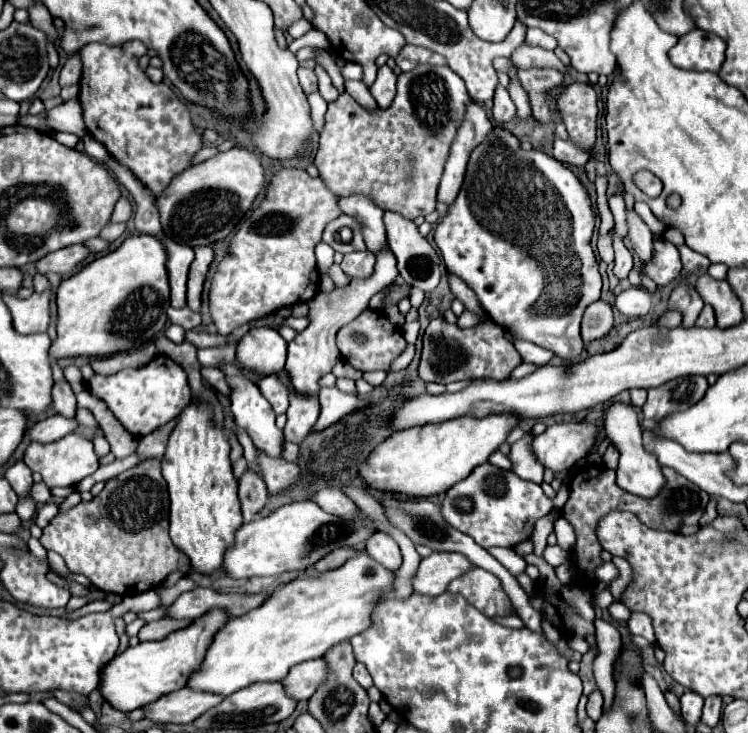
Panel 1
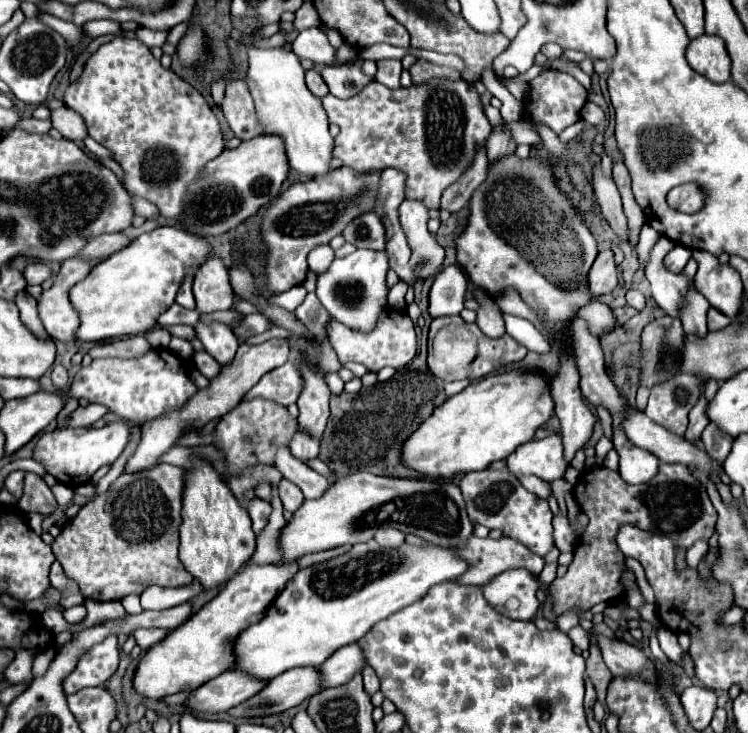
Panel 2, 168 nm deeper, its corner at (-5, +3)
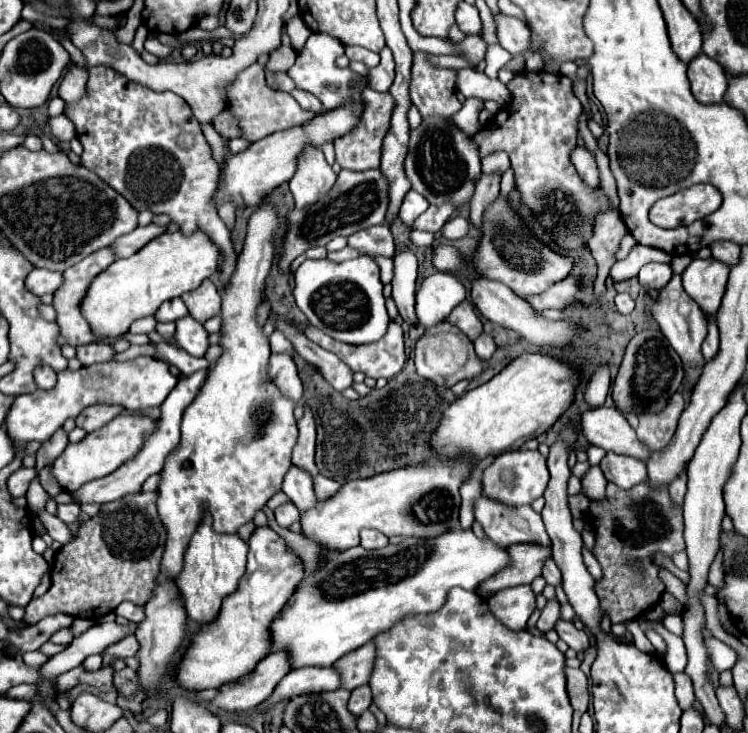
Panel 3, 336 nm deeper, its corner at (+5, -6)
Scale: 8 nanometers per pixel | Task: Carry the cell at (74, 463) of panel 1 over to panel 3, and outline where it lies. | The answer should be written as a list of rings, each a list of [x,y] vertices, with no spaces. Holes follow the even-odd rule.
[[[121,413],[115,419],[111,419],[107,425],[103,425],[101,429],[87,433],[87,437],[83,441],[67,443],[65,451],[53,461],[51,475],[59,481],[59,485],[65,491],[77,491],[81,485],[109,475],[119,465],[133,459],[137,455],[137,449],[141,449],[143,441],[155,431],[153,427],[155,427],[155,421],[145,417],[145,415]]]

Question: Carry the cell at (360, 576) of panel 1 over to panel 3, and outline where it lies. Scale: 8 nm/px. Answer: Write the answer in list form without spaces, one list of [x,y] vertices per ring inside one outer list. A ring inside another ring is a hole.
[[[453,529],[435,539],[403,539],[399,545],[387,545],[377,551],[367,551],[361,545],[337,553],[329,563],[317,569],[311,575],[305,575],[303,581],[293,591],[293,597],[285,603],[285,609],[273,619],[269,627],[273,649],[269,653],[279,653],[285,649],[293,657],[293,669],[305,665],[333,665],[345,653],[365,645],[377,633],[387,631],[399,619],[409,613],[431,613],[437,611],[447,597],[447,591],[461,587],[473,591],[481,581],[497,573],[509,563],[505,547],[495,545],[491,539],[477,539],[471,529]]]

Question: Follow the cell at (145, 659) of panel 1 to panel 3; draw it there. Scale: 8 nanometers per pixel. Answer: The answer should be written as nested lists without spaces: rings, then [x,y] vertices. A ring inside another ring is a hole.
[[[267,525],[255,527],[255,531],[249,537],[249,559],[247,559],[247,571],[239,579],[239,589],[235,589],[231,595],[223,599],[219,615],[211,621],[201,625],[201,629],[193,635],[191,645],[187,647],[183,659],[177,665],[175,679],[177,685],[187,689],[187,691],[203,691],[203,689],[217,689],[223,683],[237,681],[239,677],[247,675],[253,671],[253,667],[267,655],[269,651],[269,623],[271,619],[283,609],[295,587],[299,585],[301,577],[305,575],[301,561],[285,547],[283,539],[269,529]]]

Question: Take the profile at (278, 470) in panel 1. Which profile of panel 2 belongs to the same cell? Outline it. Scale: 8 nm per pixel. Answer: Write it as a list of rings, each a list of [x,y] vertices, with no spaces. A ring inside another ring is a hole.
[[[281,480],[279,484],[279,498],[285,506],[285,510],[295,512],[295,508],[299,508],[303,504],[303,492],[299,488],[295,488],[295,484],[291,484],[289,480]]]

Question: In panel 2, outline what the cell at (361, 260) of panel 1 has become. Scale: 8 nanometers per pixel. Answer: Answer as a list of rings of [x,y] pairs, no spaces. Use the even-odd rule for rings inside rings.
[[[357,250],[345,258],[335,258],[331,262],[331,266],[323,272],[317,274],[317,288],[315,294],[319,298],[319,302],[325,306],[325,310],[331,314],[333,320],[357,330],[357,332],[371,332],[377,326],[377,320],[381,316],[381,312],[387,308],[387,282],[385,282],[385,274],[387,274],[387,252],[385,250]]]

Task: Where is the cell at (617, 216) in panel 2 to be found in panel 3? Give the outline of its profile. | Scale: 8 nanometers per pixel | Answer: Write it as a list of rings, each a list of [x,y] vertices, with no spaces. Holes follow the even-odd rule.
[[[577,147],[571,153],[571,161],[581,177],[581,181],[585,181],[585,185],[589,185],[591,189],[601,189],[601,181],[599,181],[599,169],[595,165],[595,159],[591,155],[589,149],[585,147]]]

